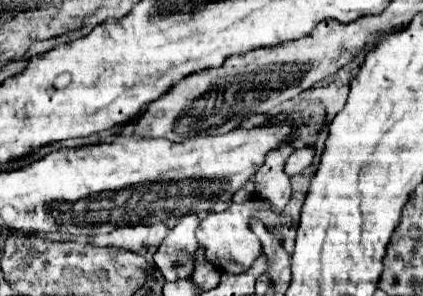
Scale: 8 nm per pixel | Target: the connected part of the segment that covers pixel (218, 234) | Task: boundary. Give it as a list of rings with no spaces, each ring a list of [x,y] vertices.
[[[233,204],[221,214],[209,214],[197,228],[197,240],[205,248],[205,258],[215,264],[221,272],[243,274],[251,268],[255,258],[261,254],[261,242],[251,230],[251,218],[255,218],[253,204]]]

